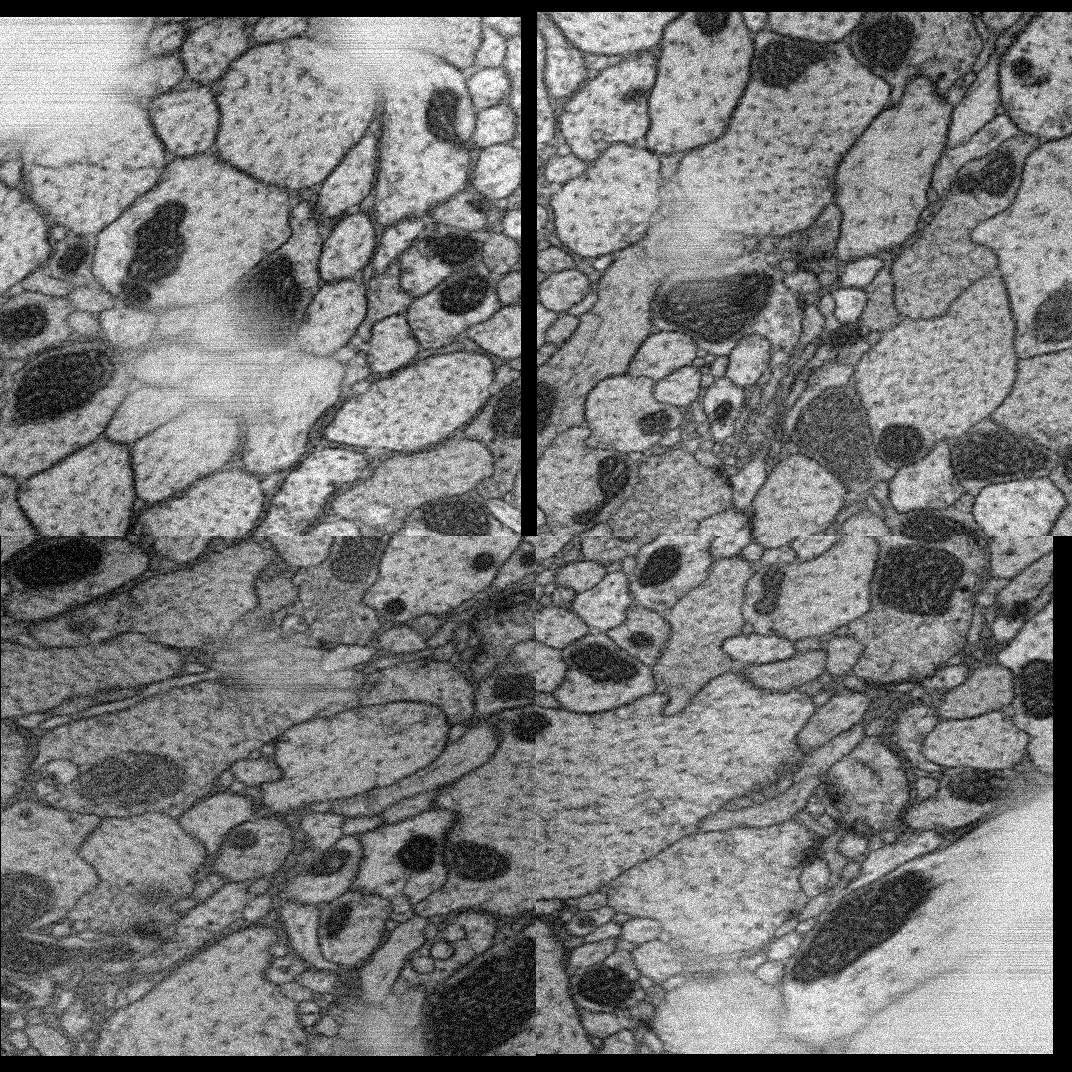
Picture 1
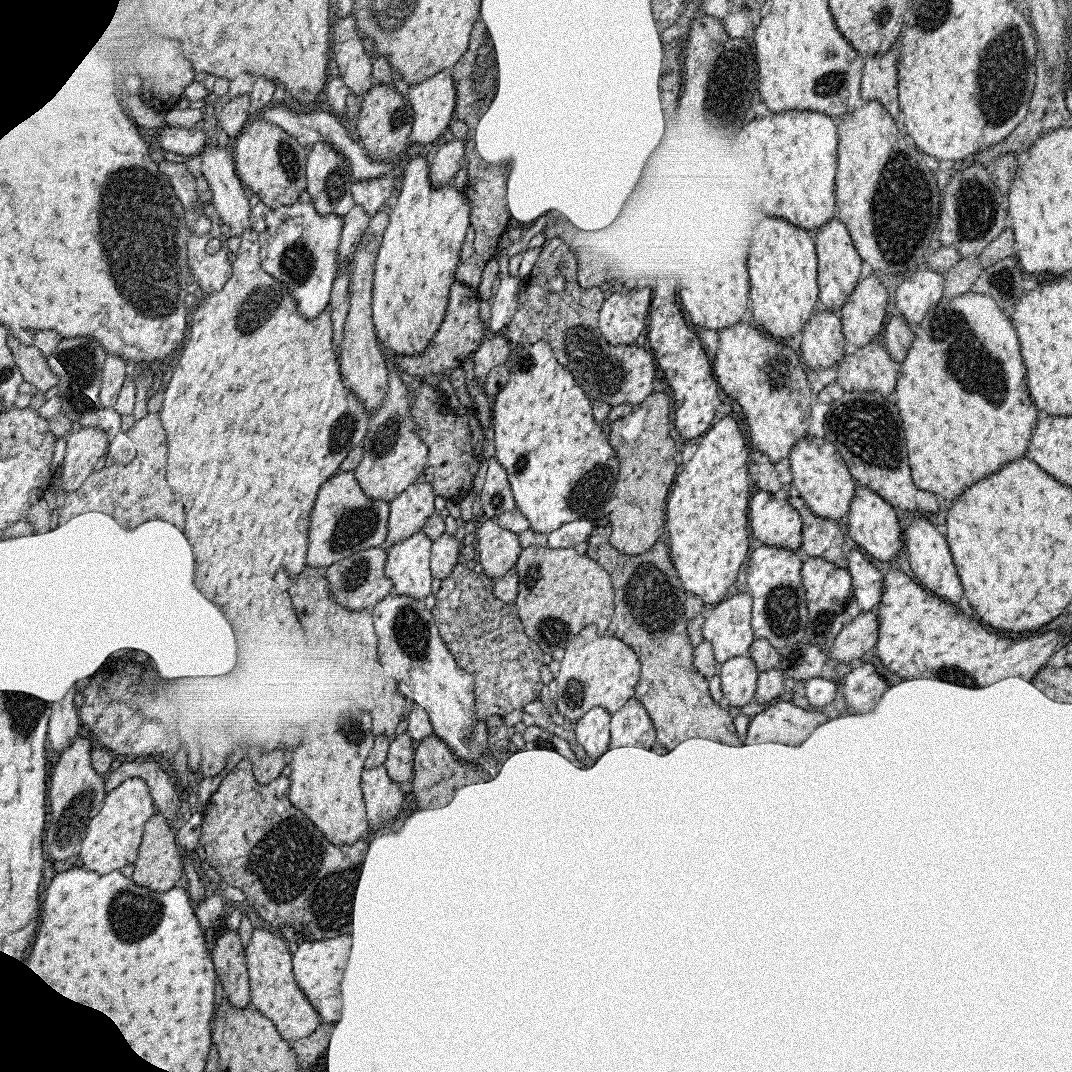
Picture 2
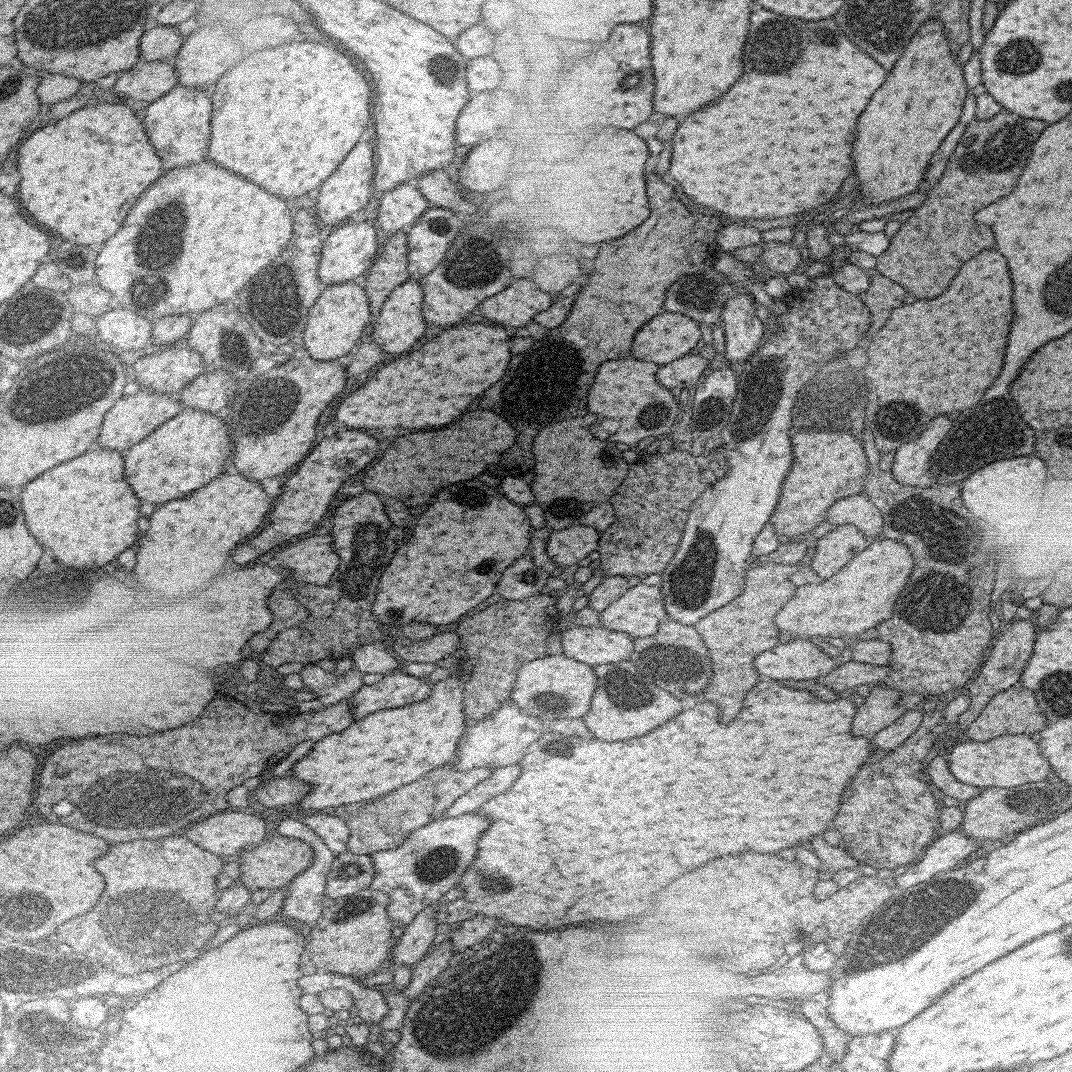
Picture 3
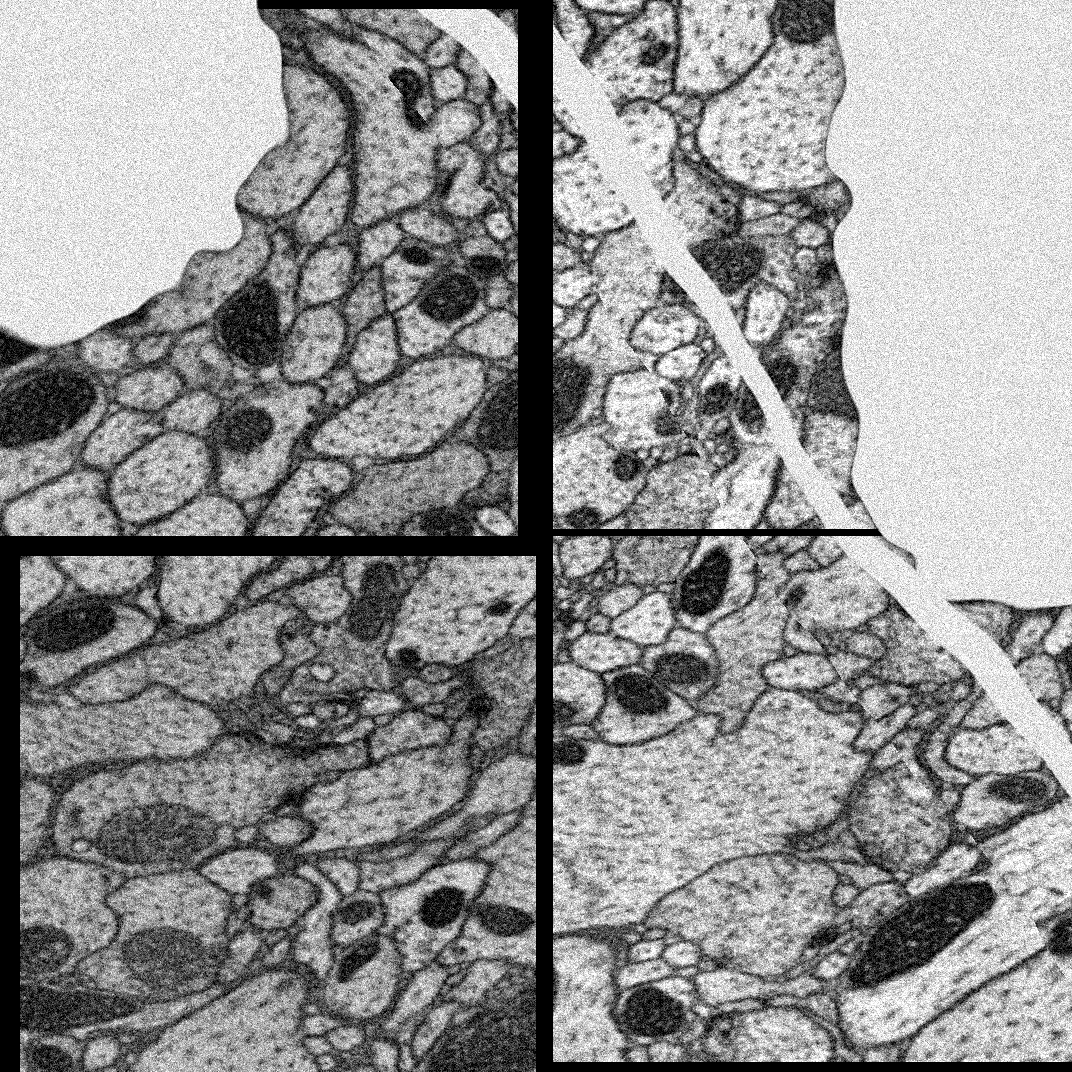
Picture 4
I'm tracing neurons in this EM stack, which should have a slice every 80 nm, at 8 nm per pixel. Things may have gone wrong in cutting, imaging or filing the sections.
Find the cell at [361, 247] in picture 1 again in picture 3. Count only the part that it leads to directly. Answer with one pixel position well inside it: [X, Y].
[350, 250]

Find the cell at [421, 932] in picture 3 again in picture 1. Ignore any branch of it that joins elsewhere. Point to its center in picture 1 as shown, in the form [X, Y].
[376, 979]

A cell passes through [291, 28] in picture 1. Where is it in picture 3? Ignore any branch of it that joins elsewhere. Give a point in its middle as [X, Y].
[272, 30]

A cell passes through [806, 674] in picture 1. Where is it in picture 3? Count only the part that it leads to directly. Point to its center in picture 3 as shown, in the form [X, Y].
[847, 675]

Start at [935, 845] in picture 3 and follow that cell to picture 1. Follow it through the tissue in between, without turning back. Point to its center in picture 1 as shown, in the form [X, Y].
[879, 863]

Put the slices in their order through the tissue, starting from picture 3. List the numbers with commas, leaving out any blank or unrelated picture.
3, 4, 2, 1

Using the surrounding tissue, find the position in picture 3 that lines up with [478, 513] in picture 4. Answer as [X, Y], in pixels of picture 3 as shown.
[502, 486]

